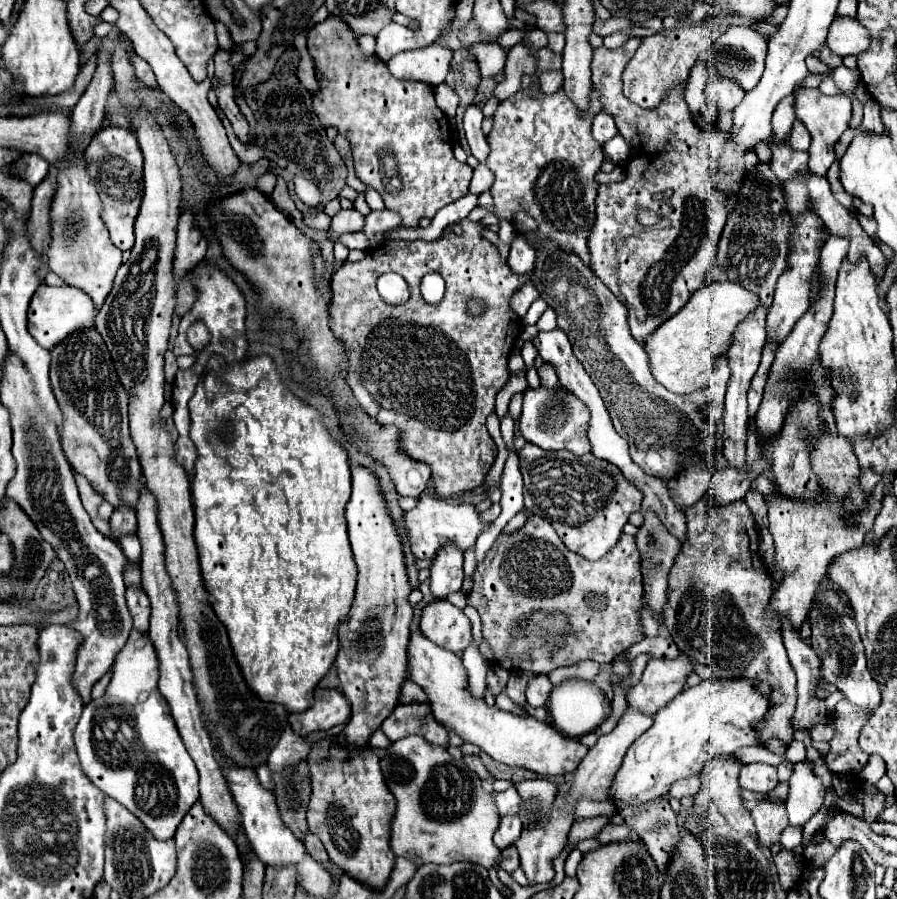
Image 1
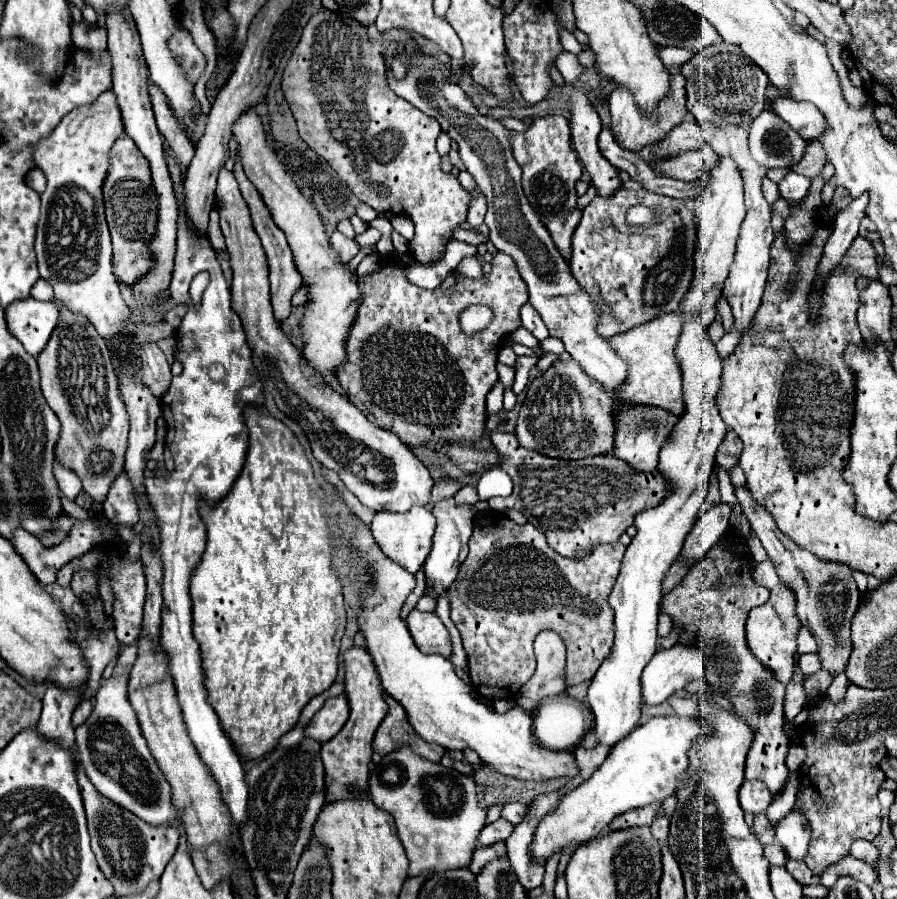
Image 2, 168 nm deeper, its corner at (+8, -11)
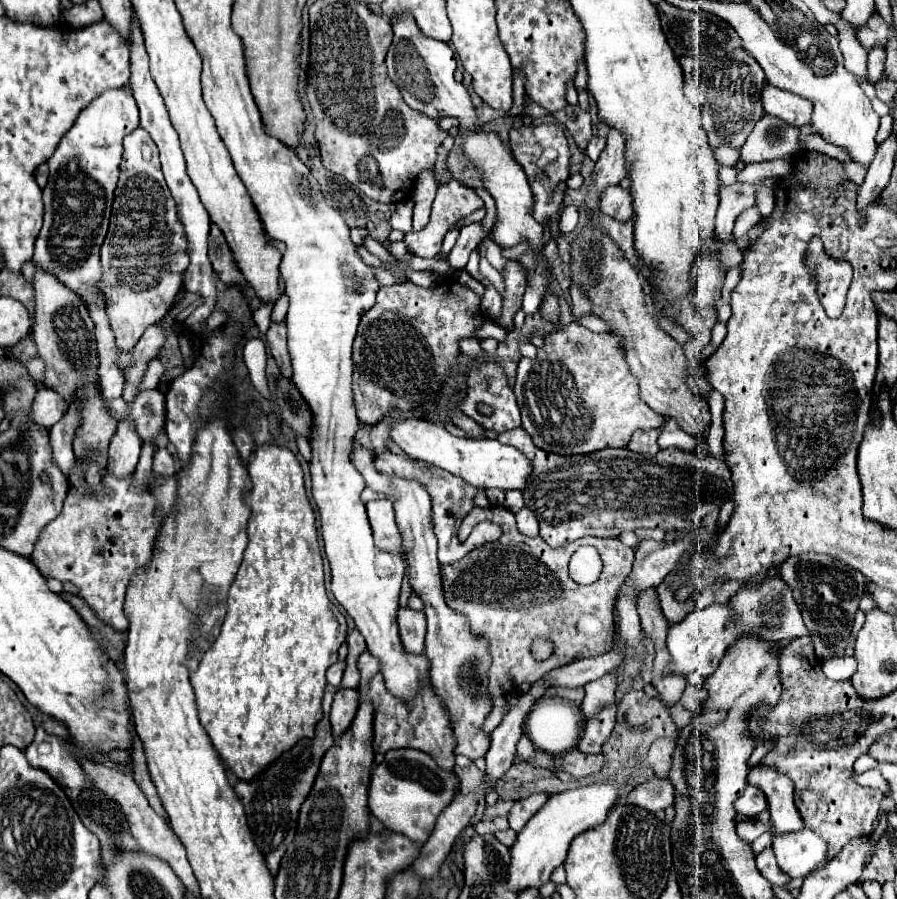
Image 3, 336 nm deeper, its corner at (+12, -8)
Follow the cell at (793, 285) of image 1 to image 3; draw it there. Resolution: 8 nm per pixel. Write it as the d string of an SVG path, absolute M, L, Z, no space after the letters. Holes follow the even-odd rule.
M765 85L761 101L763 101L765 113L779 117L793 127L803 127L803 125L811 123L813 105L811 105L811 101L807 101L799 95L793 95L793 93L787 93L783 89Z

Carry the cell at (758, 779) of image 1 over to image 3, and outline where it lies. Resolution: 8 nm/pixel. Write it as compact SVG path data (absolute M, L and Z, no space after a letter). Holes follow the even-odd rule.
M747 785L743 795L735 801L735 809L737 809L737 813L743 813L747 817L755 817L763 809L767 809L767 801L763 797L763 791Z

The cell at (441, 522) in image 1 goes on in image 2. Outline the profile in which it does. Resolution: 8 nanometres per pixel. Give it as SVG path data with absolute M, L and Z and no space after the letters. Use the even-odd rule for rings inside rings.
M413 506L403 514L391 512L391 510L379 510L371 522L371 530L375 540L383 548L383 552L395 562L399 562L405 570L415 574L423 566L425 558L429 556L431 536L435 532L435 516L423 506Z

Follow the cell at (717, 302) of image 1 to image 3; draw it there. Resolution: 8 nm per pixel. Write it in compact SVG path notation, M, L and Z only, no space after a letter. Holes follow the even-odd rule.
M571 323L545 337L545 347L537 351L535 359L521 359L517 367L517 383L513 387L517 405L521 409L521 427L531 435L533 443L549 453L575 455L593 453L605 447L627 447L637 429L661 427L665 417L655 413L639 397L639 379L627 369L623 353L623 339L609 333L593 333L583 325Z

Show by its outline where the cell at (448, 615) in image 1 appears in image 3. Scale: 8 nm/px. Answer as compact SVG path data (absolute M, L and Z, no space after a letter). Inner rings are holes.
M409 607L399 609L397 615L397 623L399 623L399 633L405 645L407 653L425 653L425 633L427 633L427 625L425 625L425 613L423 611L413 611Z

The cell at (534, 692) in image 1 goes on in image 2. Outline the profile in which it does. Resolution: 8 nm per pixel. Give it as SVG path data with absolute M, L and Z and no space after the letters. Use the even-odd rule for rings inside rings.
M541 632L535 640L537 670L519 690L517 704L533 712L543 698L563 694L565 684L565 644L555 632Z

